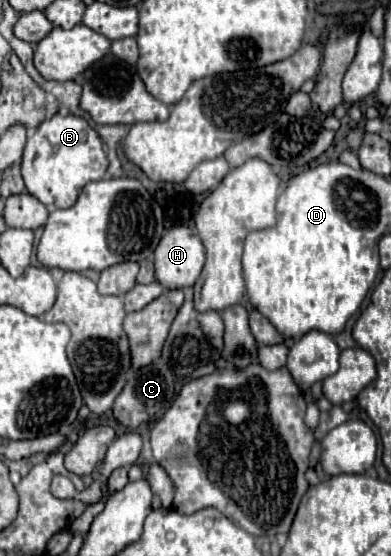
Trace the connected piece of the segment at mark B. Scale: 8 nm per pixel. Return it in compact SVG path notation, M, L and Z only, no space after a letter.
M55 114L51 120L45 120L41 126L37 126L35 132L27 138L21 174L29 194L33 194L45 206L73 206L83 186L87 182L101 180L105 172L107 156L103 150L103 140L81 116Z

